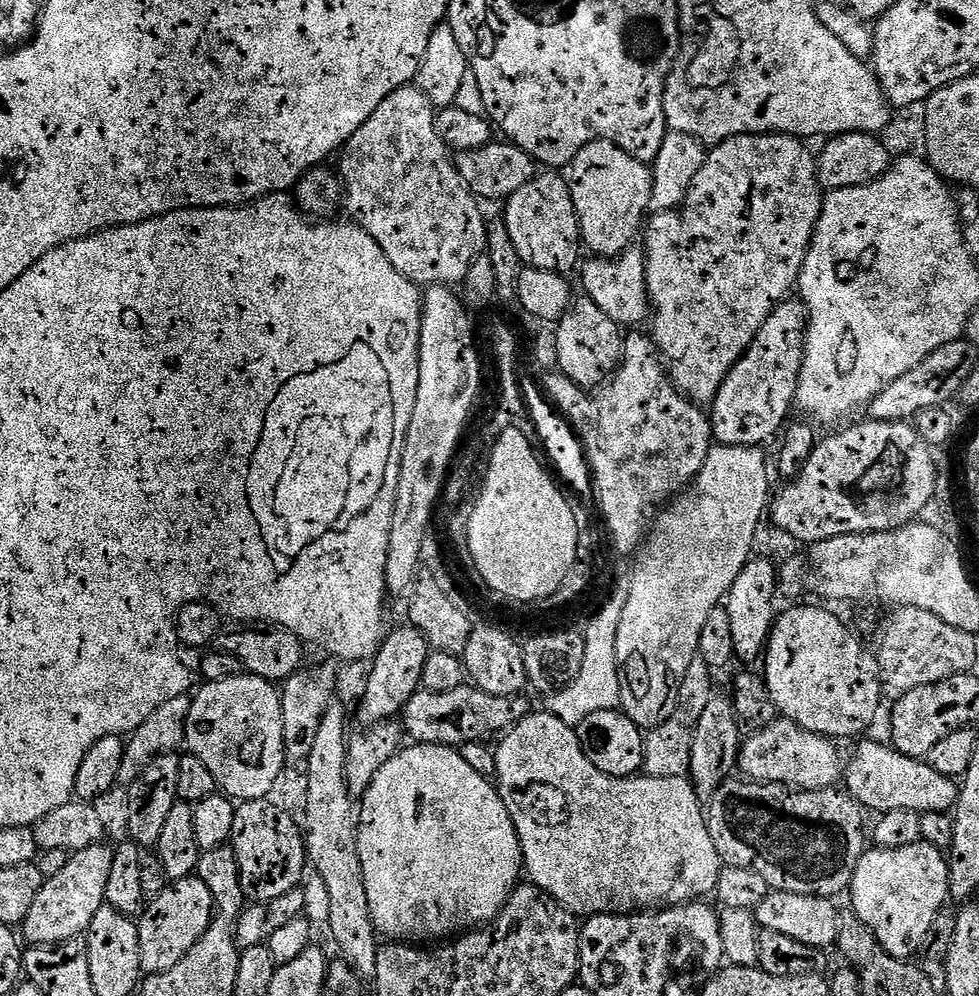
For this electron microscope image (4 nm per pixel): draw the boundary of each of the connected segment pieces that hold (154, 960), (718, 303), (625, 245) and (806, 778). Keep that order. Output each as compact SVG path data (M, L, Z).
M193 874L171 881L156 897L147 901L138 925L141 944L141 964L148 976L170 970L186 958L186 954L206 934L214 919L214 903L210 886Z
M761 134L758 136L735 136L726 142L715 145L705 155L702 170L698 170L698 178L687 185L688 197L684 200L684 209L681 212L660 212L656 217L649 219L646 224L648 230L648 248L646 247L646 282L648 283L648 298L650 301L650 335L656 341L657 349L662 353L662 359L667 367L672 383L697 406L711 405L718 394L722 382L726 382L726 374L746 354L746 350L754 342L758 330L770 318L779 304L789 299L788 292L797 287L800 271L812 244L812 236L816 233L816 223L820 217L820 207L824 205L822 185L816 175L817 157L807 148L803 139L795 136L781 136L779 134Z
M595 140L587 143L568 166L568 181L574 198L575 212L578 214L581 241L600 258L613 259L628 250L633 240L646 220L644 216L654 192L653 169L642 162L638 162L632 155L626 154L621 147L609 140Z
M777 718L773 720L772 723L768 724L765 728L763 728L762 731L751 733L751 735L749 735L747 739L745 739L743 743L741 743L738 768L739 768L739 771L741 770L744 771L745 774L743 773L743 775L747 777L749 781L752 781L752 782L759 782L762 784L783 784L789 788L799 788L805 792L819 792L821 790L832 790L832 789L835 789L837 785L839 785L836 783L838 783L839 780L841 783L841 780L842 780L842 764L840 768L840 752L832 744L835 744L835 743L833 743L833 741L829 739L829 737L827 736L820 736L817 734L817 732L811 732L810 730L806 730L802 726L798 726L797 724L795 724L794 721L792 720Z

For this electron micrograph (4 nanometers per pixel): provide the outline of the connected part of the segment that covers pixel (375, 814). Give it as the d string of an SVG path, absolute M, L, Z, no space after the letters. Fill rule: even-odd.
M413 743L411 746L401 747L400 751L390 758L390 762L386 762L386 766L382 766L378 774L374 774L372 781L363 789L362 795L364 795L364 805L361 808L359 805L358 808L356 846L358 858L362 862L362 874L366 882L366 898L370 902L372 924L381 937L388 936L384 938L392 942L436 942L456 933L467 933L477 926L487 926L500 915L500 911L508 905L512 891L517 884L521 883L524 855L520 849L516 827L510 818L508 808L501 802L497 785L489 777L478 774L478 770L474 770L474 766L466 762L463 751L447 744ZM472 796L476 796L480 808L472 808Z

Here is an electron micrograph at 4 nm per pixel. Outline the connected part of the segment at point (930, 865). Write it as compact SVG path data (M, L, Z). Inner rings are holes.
M923 842L901 848L869 847L854 870L851 896L855 919L876 935L885 953L911 961L931 934L944 903L949 903L948 860L941 849Z

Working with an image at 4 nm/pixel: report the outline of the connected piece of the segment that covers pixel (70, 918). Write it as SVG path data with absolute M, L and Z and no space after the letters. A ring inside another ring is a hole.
M101 842L86 846L86 850L71 853L68 860L53 876L45 879L30 914L26 914L22 925L23 939L32 946L57 946L67 943L75 936L83 937L87 933L94 916L106 903L106 886L111 872L113 849Z

